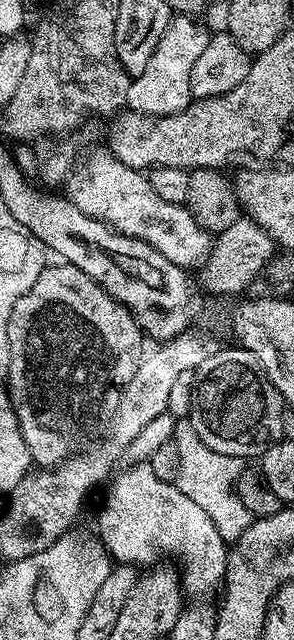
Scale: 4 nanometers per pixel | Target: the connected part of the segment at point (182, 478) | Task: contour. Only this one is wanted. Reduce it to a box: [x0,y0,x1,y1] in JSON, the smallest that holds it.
[172,418,251,545]

